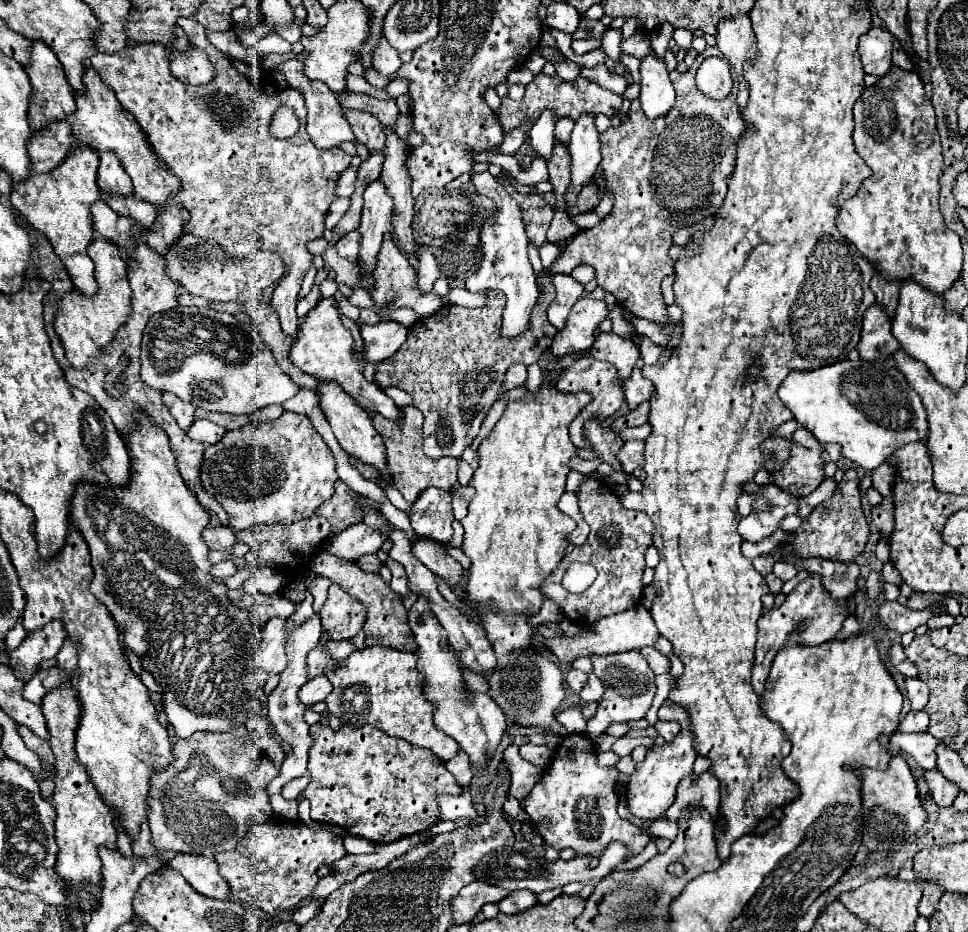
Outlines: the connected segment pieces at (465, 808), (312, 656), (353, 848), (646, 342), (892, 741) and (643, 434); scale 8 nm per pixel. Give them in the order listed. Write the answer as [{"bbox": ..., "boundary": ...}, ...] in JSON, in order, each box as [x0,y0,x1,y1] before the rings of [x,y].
[{"bbox":[437,789,477,821],"boundary":[[[465,789],[459,797],[453,795],[439,795],[437,797],[439,809],[441,809],[441,819],[451,819],[455,821],[457,817],[477,817],[469,789]]]},{"bbox":[307,635,331,679],"boundary":[[[323,635],[321,641],[319,641],[319,645],[317,645],[309,655],[307,655],[307,677],[309,677],[309,679],[323,675],[323,669],[325,669],[327,661],[331,659],[329,653],[327,653],[325,649],[321,649],[323,643],[327,643],[327,641],[329,641],[329,639]]]},{"bbox":[345,835,375,853],"boundary":[[[345,835],[345,849],[347,849],[347,853],[369,853],[371,849],[375,851],[375,843],[367,843],[367,841],[363,841],[363,839],[359,839],[359,837],[355,837],[355,835]]]},{"bbox":[639,336,665,365],"boundary":[[[639,336],[640,339],[640,353],[646,365],[654,365],[665,351],[665,347],[654,344],[645,336]]]},{"bbox":[879,733,939,769],"boundary":[[[893,733],[891,737],[883,735],[879,741],[883,747],[887,747],[893,753],[903,749],[923,769],[937,769],[935,749],[937,749],[939,741],[931,733]]]},{"bbox":[619,423,651,441],"boundary":[[[645,423],[645,425],[641,425],[641,427],[627,427],[627,429],[623,429],[619,435],[621,435],[623,441],[629,441],[629,439],[647,439],[649,433],[651,433],[651,425]]]}]

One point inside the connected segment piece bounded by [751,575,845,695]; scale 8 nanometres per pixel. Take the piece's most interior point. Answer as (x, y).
(809, 609)

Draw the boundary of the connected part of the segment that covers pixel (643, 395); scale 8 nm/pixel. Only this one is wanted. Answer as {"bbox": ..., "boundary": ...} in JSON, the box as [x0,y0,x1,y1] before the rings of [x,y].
{"bbox":[623,369,653,409],"boundary":[[[635,369],[633,375],[627,381],[623,381],[623,391],[625,391],[625,401],[629,409],[637,409],[643,401],[649,401],[653,395],[649,381],[641,375],[639,369]]]}

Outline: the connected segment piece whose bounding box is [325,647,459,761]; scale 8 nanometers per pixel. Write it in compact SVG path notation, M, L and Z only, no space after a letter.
M365 647L363 651L353 651L345 663L337 665L329 675L333 691L325 697L327 711L343 725L373 725L387 735L409 741L411 745L427 747L443 761L449 761L457 755L459 745L449 735L435 729L433 707L423 693L425 677L417 673L415 665L417 653L397 651L391 647Z

